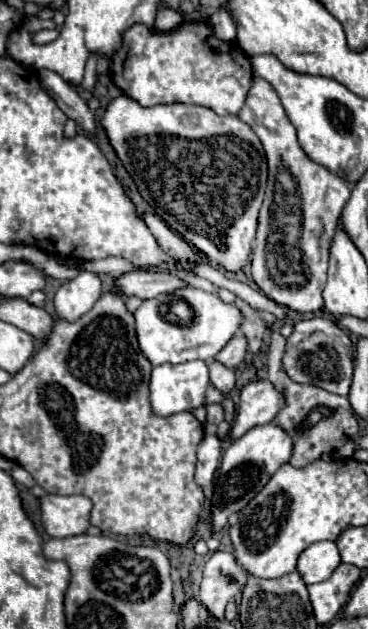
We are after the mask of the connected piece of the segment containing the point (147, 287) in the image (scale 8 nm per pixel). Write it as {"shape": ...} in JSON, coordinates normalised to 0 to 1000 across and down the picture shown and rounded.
{"shape":[[[361,431],[334,434],[313,444],[313,459],[329,463],[340,472],[378,472],[378,475],[416,475],[438,466],[470,466],[486,456],[508,456],[486,440],[454,434],[394,434]]]}

